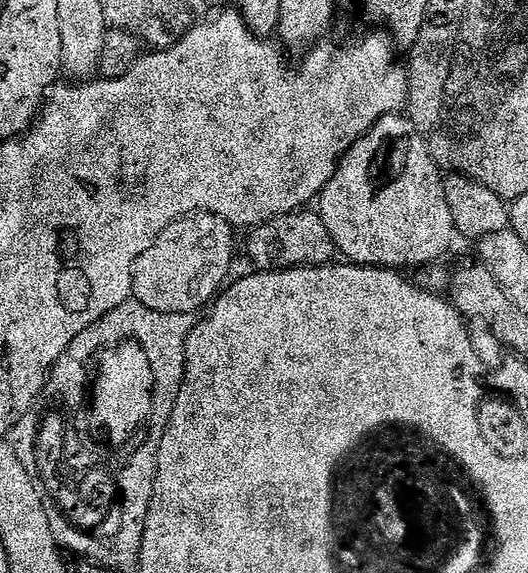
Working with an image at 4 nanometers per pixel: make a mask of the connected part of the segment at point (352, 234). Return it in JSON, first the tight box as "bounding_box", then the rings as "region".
{"bounding_box":[316,114,456,270],"region":[[[395,114],[377,120],[373,128],[360,137],[343,155],[333,178],[326,183],[316,204],[328,234],[347,261],[363,266],[406,270],[417,264],[430,264],[446,252],[456,233],[446,201],[443,169],[432,158],[426,139],[405,115]]]}

